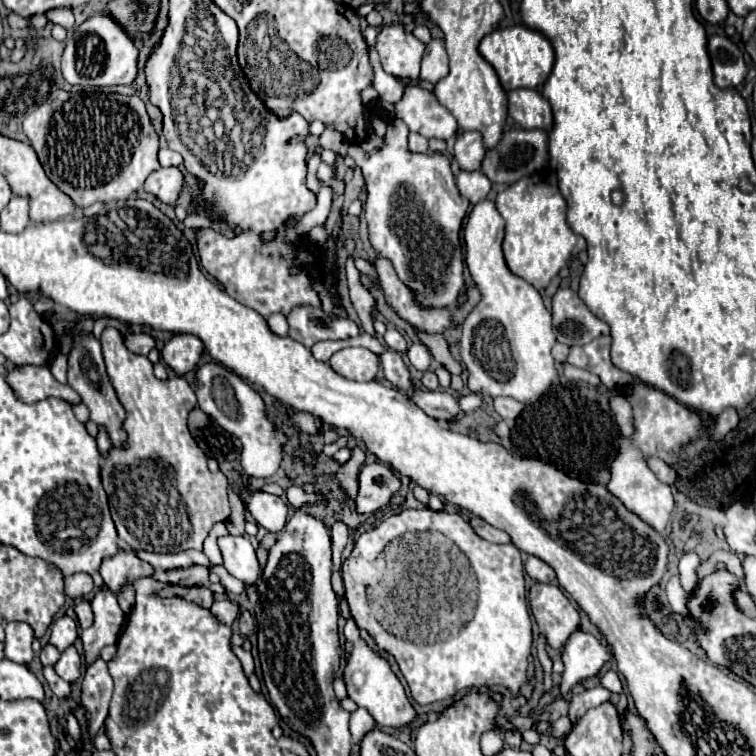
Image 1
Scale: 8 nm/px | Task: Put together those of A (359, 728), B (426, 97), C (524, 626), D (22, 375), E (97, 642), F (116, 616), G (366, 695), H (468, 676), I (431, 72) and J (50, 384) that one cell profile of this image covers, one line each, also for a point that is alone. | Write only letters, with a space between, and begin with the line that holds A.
A
B
C H
D J
E F
G
I

